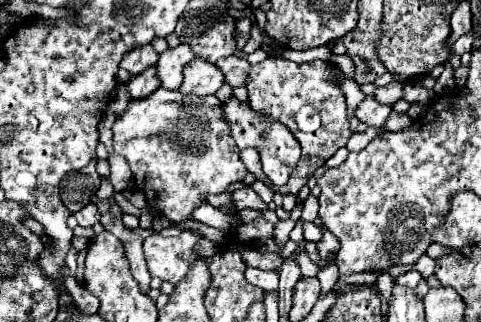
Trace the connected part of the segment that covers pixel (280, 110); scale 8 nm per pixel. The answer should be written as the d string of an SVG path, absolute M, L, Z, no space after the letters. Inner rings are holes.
M265 58L263 62L255 64L251 70L251 80L249 80L249 106L261 114L261 116L271 116L273 120L281 122L283 126L287 126L291 130L291 134L297 138L297 142L301 144L301 160L299 166L293 170L289 182L285 186L275 186L275 192L289 192L295 196L295 192L299 192L307 180L313 176L313 172L317 168L321 168L341 146L347 144L351 130L349 130L349 122L347 122L347 106L345 106L345 94L341 92L341 78L339 74L343 74L339 70L339 66L333 66L331 62L325 60L313 60L313 62L305 62L305 64L297 64L291 62L287 58ZM311 104L319 110L321 114L321 128L317 132L301 132L295 124L295 114L299 112L301 106Z

